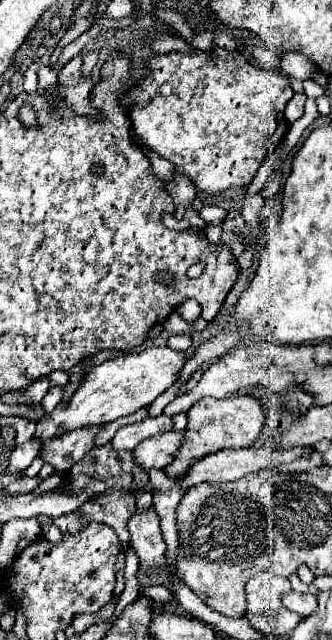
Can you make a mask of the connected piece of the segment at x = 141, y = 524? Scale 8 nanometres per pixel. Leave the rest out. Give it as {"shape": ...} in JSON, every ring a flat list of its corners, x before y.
{"shape":[[151,505,145,511,135,511,133,517,129,517,127,521,127,529,131,533,131,545,137,551,139,557,139,583,143,587,147,585,165,585,167,589,171,589,171,585,163,579,155,579,145,575,149,567,161,567,167,565,165,563,165,541,159,529,159,515,155,511,155,507]]}

